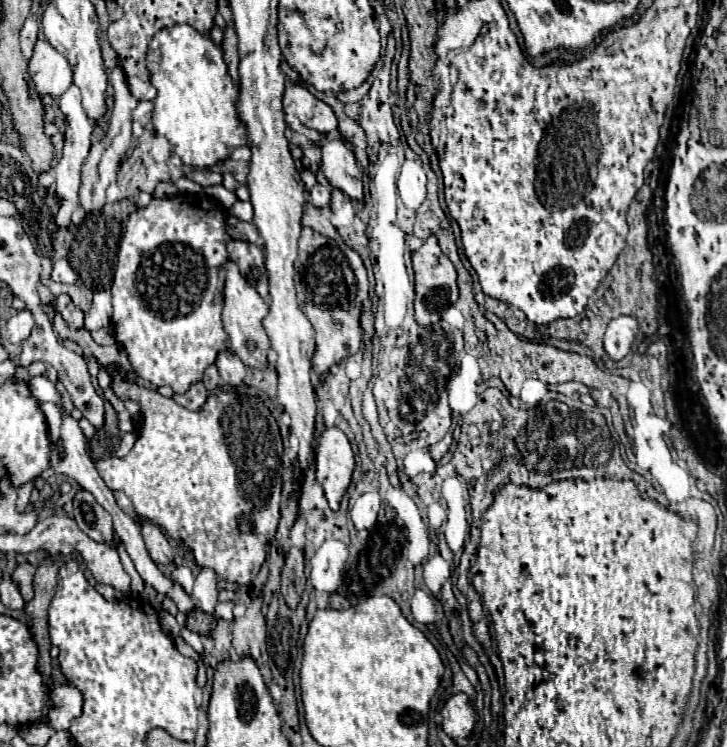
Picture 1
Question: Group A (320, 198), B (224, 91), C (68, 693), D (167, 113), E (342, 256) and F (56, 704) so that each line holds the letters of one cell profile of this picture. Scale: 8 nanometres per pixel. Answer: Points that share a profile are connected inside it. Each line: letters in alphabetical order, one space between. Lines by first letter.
A
B D
C F
E

